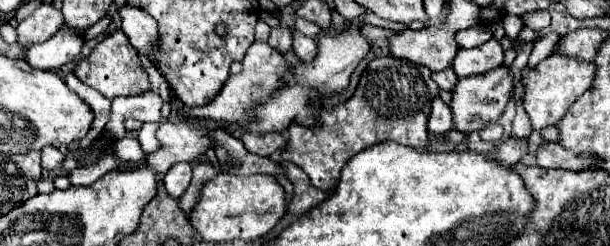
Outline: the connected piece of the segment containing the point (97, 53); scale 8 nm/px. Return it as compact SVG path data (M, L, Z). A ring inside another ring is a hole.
M117 29L105 37L91 54L80 60L74 68L74 74L80 82L96 88L102 96L106 98L116 98L116 96L132 96L132 94L140 94L150 90L150 82L148 82L148 74L140 64L140 58L136 50L131 46L129 49L129 40L121 29Z

